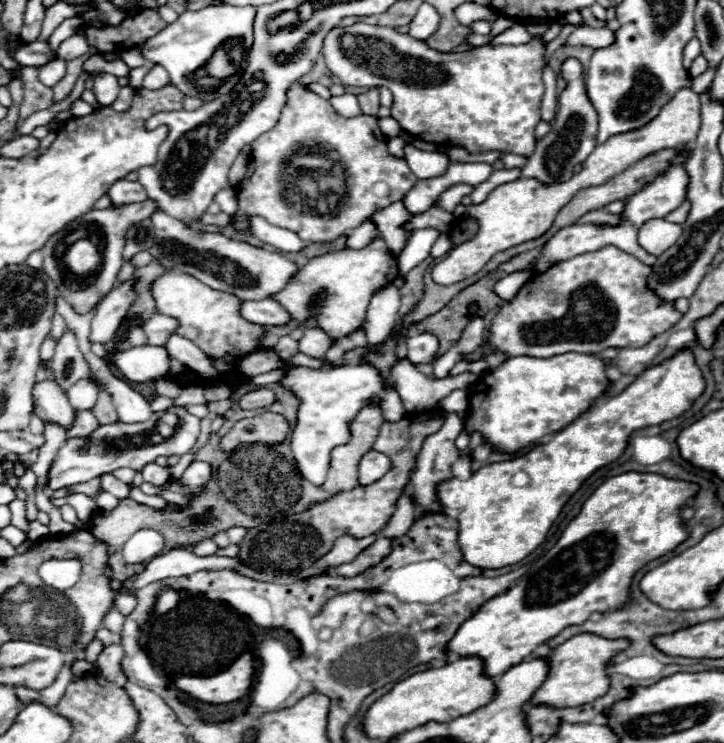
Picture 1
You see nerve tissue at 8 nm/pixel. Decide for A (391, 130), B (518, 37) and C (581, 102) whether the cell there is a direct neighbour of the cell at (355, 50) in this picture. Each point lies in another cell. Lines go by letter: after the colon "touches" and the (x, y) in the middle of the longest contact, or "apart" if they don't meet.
A: touches (398, 124)
B: touches (509, 44)
C: touches (534, 150)

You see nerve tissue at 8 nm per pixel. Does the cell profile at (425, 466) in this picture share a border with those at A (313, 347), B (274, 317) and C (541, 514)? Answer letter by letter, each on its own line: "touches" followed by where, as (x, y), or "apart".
A: apart
B: apart
C: touches (436, 487)

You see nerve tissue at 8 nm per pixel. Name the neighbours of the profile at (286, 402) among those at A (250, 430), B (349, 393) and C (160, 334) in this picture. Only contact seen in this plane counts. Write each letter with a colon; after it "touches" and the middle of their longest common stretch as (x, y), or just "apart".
A: touches (276, 412)
B: touches (292, 392)
C: apart

